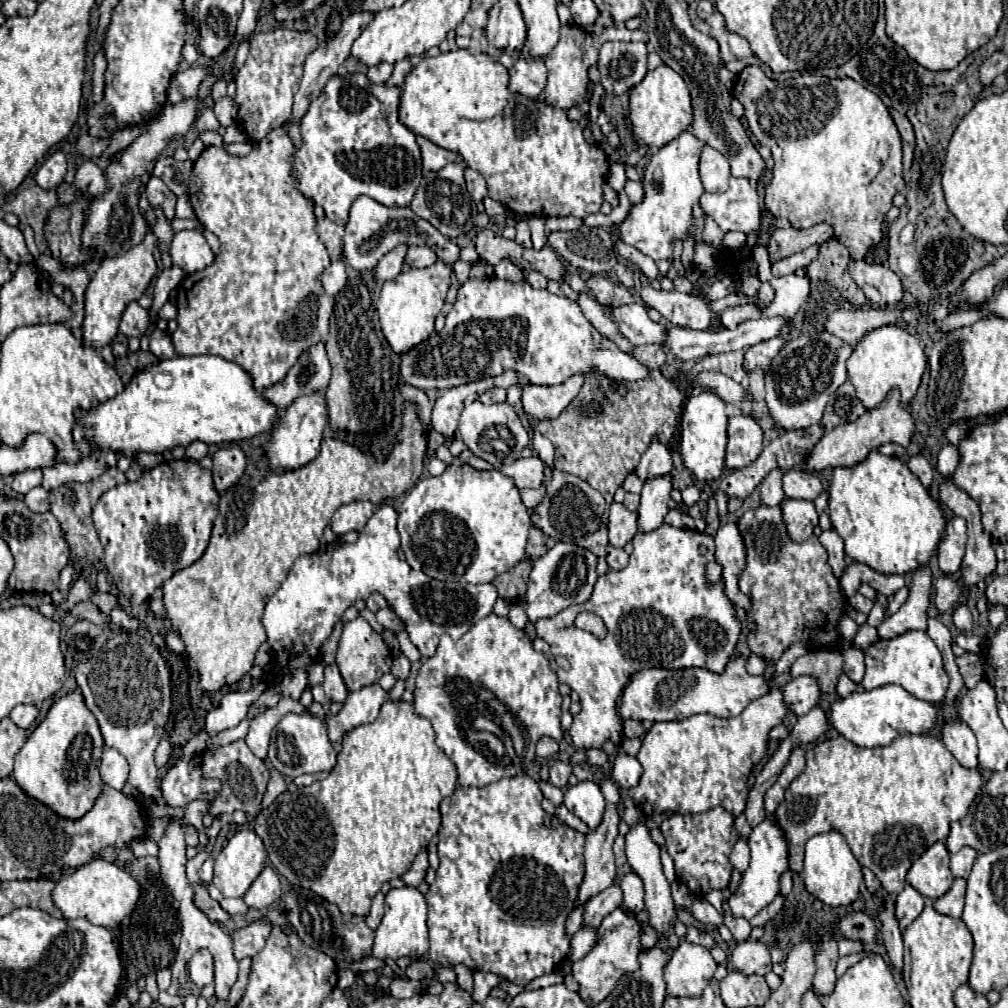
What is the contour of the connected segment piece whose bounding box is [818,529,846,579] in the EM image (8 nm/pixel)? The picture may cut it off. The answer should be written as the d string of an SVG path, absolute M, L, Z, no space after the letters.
M834 529L824 531L818 539L824 545L824 549L828 551L828 565L832 569L832 573L840 579L842 573L844 573L844 567L846 567L846 561L844 561L844 541L840 539L840 535Z

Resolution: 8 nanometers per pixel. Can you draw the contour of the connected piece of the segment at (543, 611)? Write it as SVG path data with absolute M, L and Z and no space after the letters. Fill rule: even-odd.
M556 543L548 553L538 557L538 561L532 565L532 571L528 577L528 589L520 605L524 607L532 623L542 617L554 617L568 605L588 601L596 579L598 579L596 555L592 551L578 547L574 543Z

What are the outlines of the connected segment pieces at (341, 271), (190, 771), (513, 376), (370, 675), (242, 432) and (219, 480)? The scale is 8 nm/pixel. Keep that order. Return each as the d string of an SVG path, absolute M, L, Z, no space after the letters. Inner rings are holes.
M342 261L330 263L322 273L322 285L328 295L336 295L346 285L346 267Z
M194 755L192 759L178 757L162 777L160 787L170 807L184 807L194 799L214 801L214 797L222 791L220 779L204 777L202 765L194 763Z
M504 371L502 375L496 377L486 377L480 381L472 381L460 387L446 389L442 397L436 399L434 409L432 409L432 427L444 437L454 435L458 427L458 417L466 405L476 401L482 393L486 393L492 387L504 387L508 389L510 385L520 385L520 375L516 371Z
M358 617L354 621L348 621L344 625L340 643L338 643L338 653L336 653L336 663L340 667L340 673L344 677L344 683L348 685L350 691L358 691L366 685L376 683L384 673L390 671L392 665L392 655L384 639L368 625L364 617Z
M196 355L196 357L166 359L156 367L152 367L152 371L138 373L120 395L98 405L98 409L78 411L76 413L78 423L74 427L76 441L88 437L94 445L100 445L102 449L114 449L122 451L126 457L134 457L138 451L164 453L166 449L174 449L178 445L188 447L192 441L204 441L208 445L238 443L262 433L270 433L276 425L282 423L276 405L266 401L254 389L250 373L246 373L240 365L232 361L214 355ZM160 375L164 375L164 387L158 387L154 383L154 379Z
M228 445L218 449L212 465L212 479L216 491L224 493L226 489L234 487L242 477L244 467L246 467L246 457L238 445Z

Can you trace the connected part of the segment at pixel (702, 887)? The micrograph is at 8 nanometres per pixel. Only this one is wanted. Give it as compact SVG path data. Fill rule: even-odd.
M714 807L696 815L672 815L662 821L660 831L666 839L666 851L676 865L676 877L688 885L696 897L704 897L712 889L726 889L732 873L730 853L740 833L734 829L734 819L724 807Z

